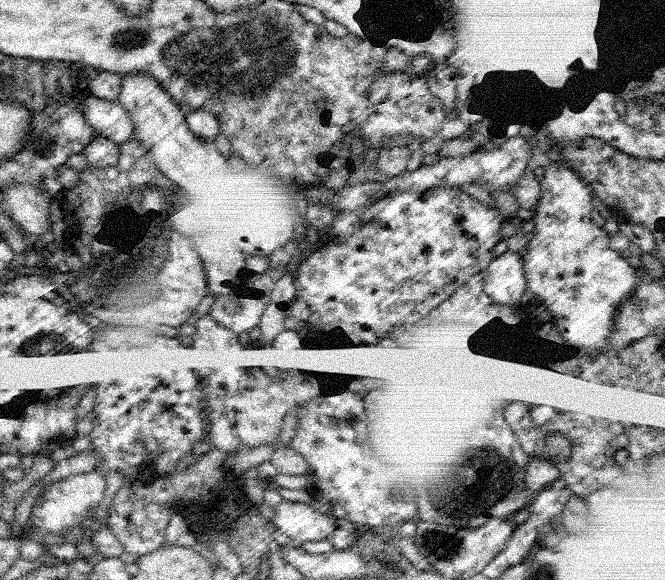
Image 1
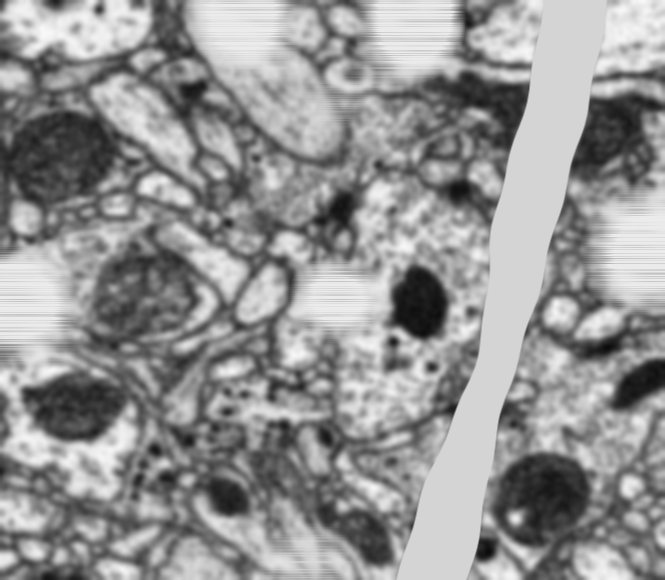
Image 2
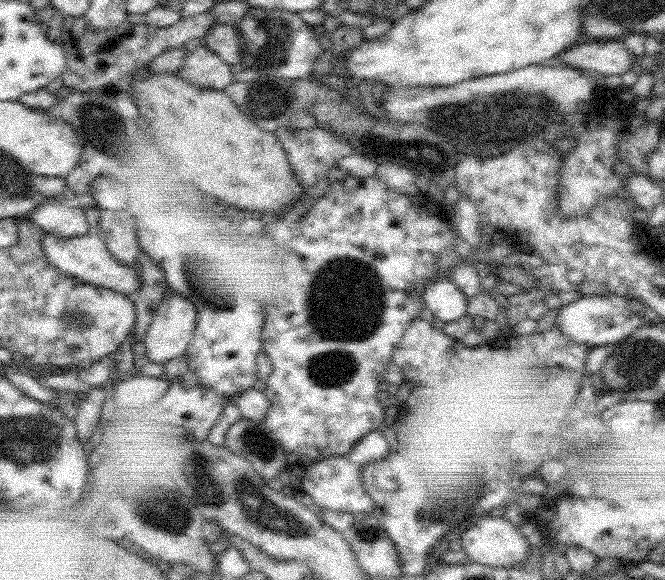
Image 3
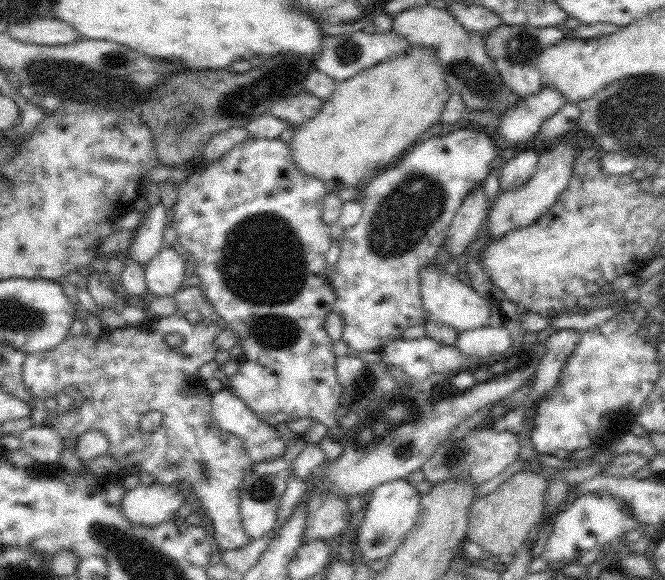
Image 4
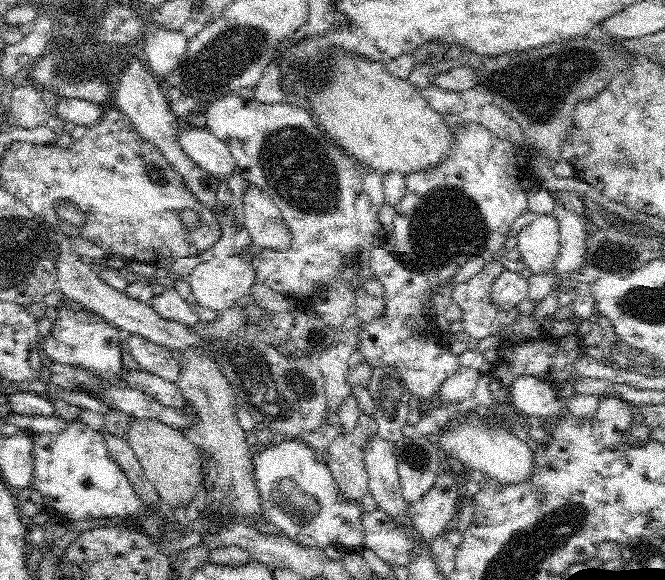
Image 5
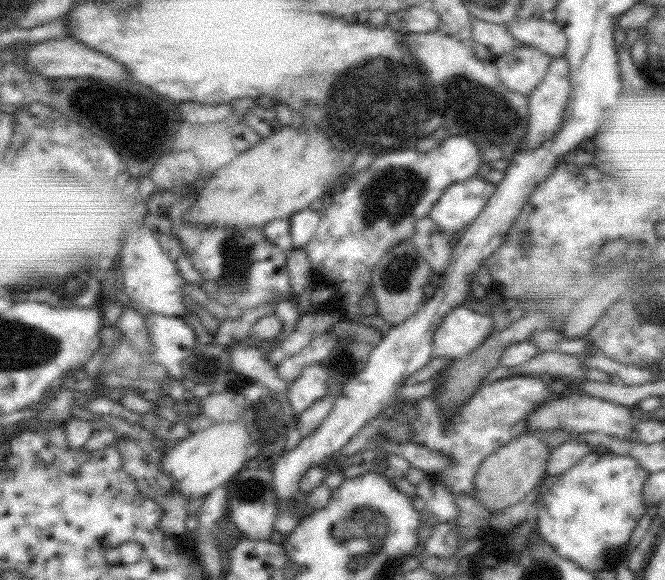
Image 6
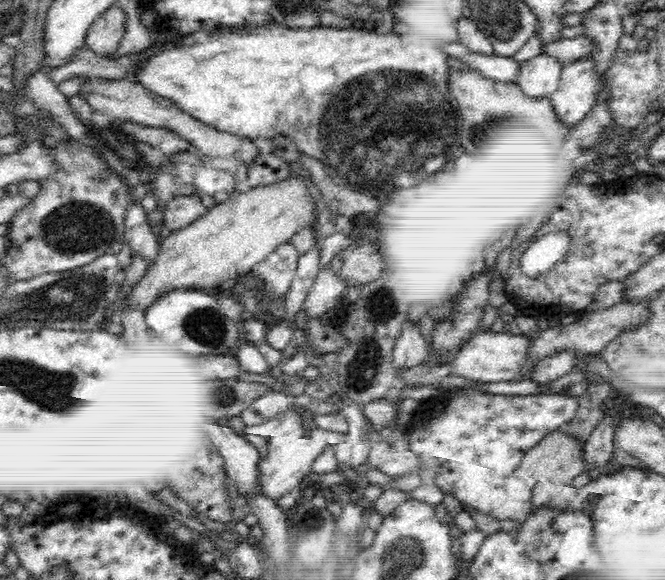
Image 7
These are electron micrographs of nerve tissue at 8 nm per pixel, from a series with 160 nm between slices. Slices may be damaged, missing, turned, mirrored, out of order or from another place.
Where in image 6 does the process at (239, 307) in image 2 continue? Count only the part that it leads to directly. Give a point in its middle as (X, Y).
(462, 332)

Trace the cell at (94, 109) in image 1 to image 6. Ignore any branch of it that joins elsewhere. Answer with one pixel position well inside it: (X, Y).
(463, 202)

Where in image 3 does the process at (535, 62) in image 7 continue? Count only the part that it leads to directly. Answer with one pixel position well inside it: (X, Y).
(110, 195)

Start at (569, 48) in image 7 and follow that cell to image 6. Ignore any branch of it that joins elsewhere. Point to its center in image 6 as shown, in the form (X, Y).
(545, 36)

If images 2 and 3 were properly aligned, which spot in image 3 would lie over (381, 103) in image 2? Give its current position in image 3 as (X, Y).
(299, 129)

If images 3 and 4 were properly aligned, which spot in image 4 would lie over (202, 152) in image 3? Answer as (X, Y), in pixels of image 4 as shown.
(415, 98)

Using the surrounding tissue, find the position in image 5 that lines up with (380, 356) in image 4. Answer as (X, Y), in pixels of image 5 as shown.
(308, 326)

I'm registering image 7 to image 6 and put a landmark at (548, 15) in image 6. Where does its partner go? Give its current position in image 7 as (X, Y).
(553, 34)

